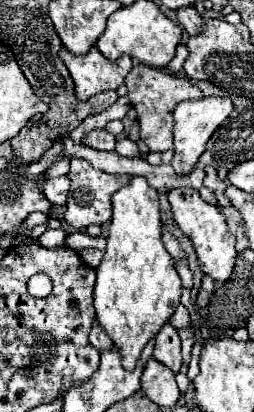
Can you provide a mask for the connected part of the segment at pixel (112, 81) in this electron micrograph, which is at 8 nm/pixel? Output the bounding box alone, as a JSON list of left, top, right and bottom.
[58,47,132,101]

